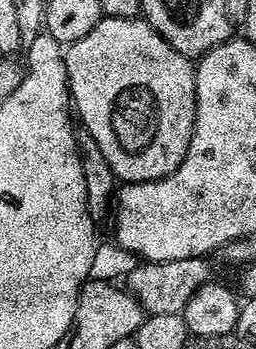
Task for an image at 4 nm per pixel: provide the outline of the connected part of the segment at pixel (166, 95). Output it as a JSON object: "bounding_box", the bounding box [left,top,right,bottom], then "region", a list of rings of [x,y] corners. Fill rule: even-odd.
{"bounding_box":[64,17,196,184],"region":[[[101,17],[98,25],[94,25],[94,29],[90,29],[90,33],[86,33],[86,37],[82,37],[82,41],[73,43],[67,48],[64,60],[66,61],[66,69],[68,70],[68,90],[70,92],[71,102],[74,104],[75,114],[78,116],[79,122],[80,119],[84,122],[82,124],[83,130],[88,131],[90,137],[94,137],[94,141],[98,141],[98,149],[102,149],[102,157],[106,157],[110,169],[121,184],[141,183],[142,181],[161,179],[170,173],[174,173],[174,169],[178,169],[178,165],[182,165],[182,161],[188,152],[190,137],[194,129],[194,121],[196,120],[196,68],[189,56],[178,53],[178,49],[170,46],[148,24],[148,20],[143,17],[134,19]]]}

